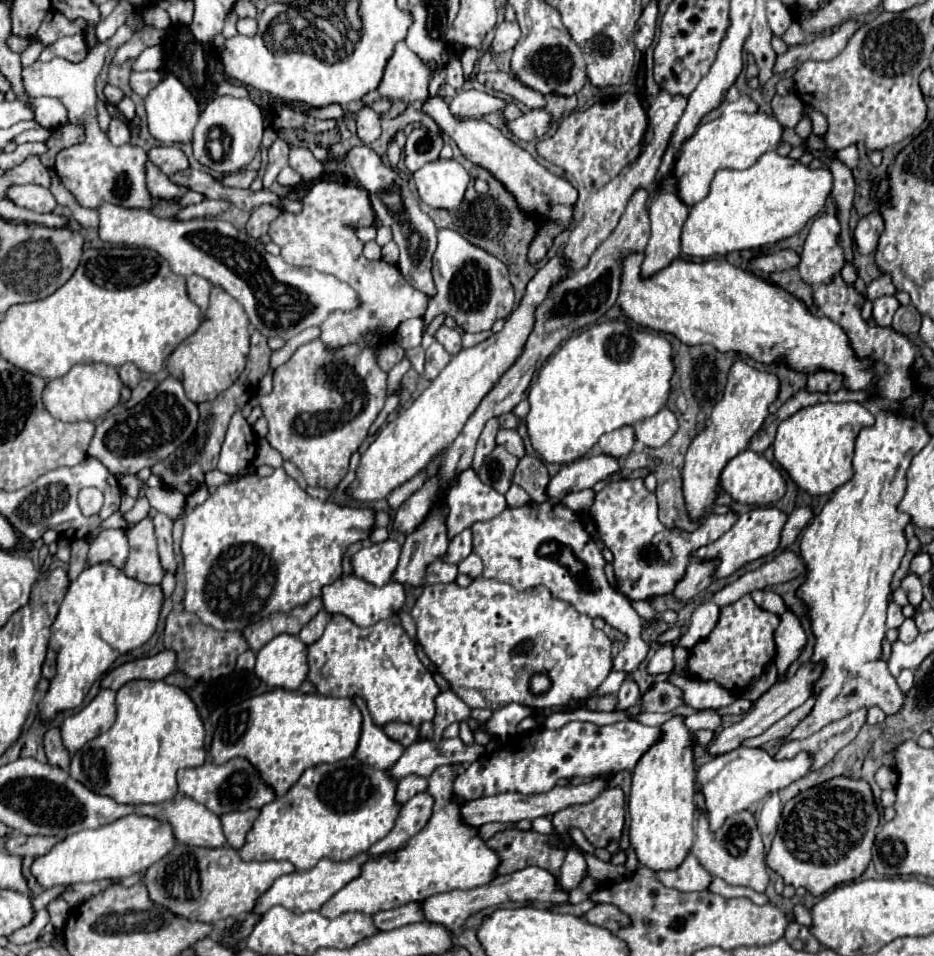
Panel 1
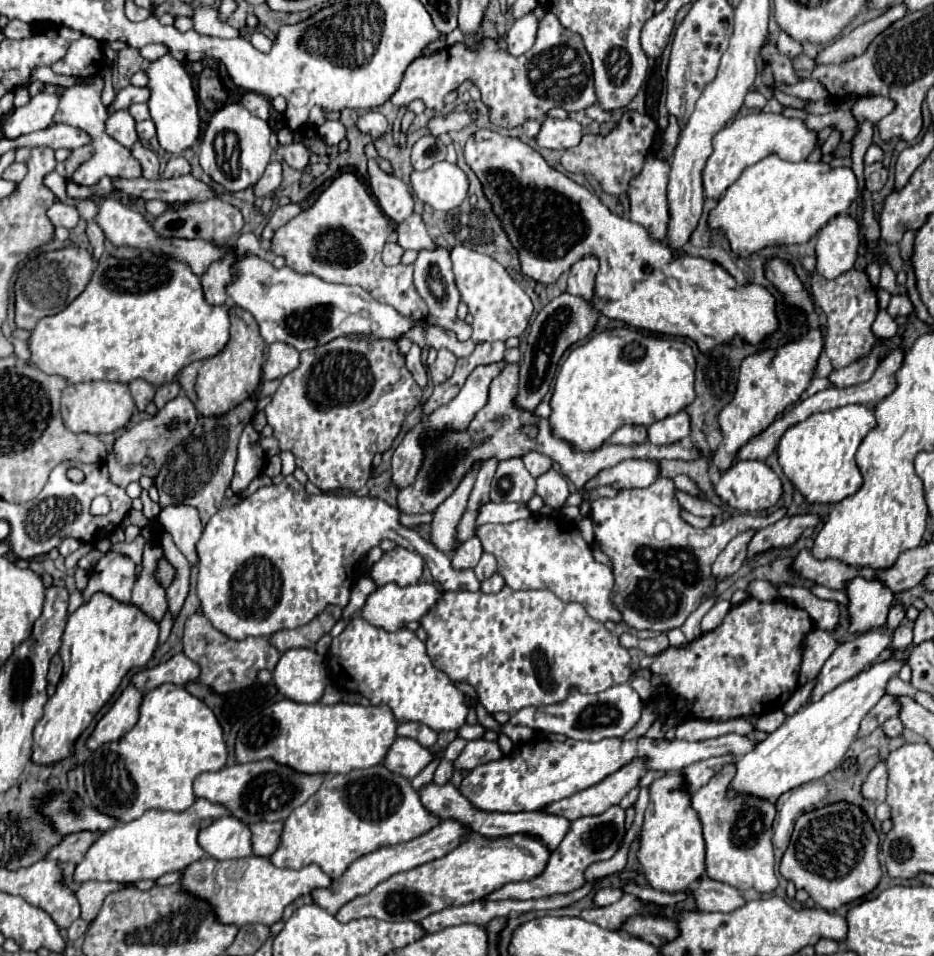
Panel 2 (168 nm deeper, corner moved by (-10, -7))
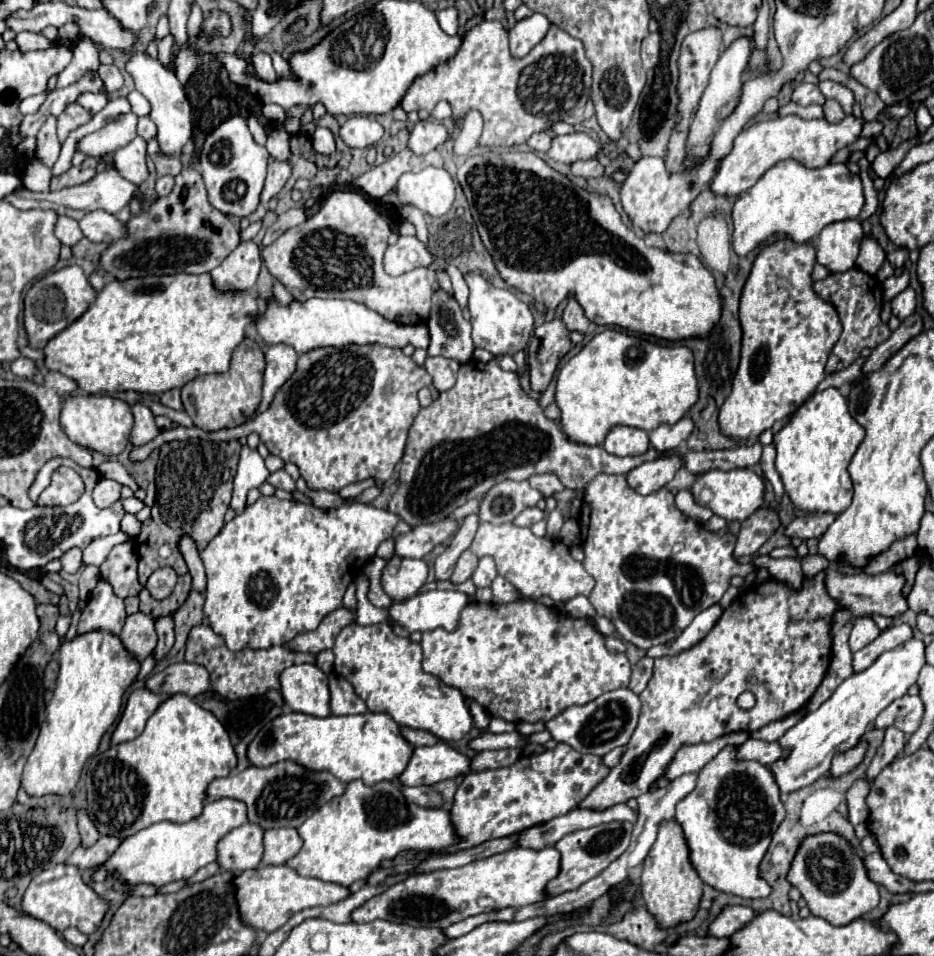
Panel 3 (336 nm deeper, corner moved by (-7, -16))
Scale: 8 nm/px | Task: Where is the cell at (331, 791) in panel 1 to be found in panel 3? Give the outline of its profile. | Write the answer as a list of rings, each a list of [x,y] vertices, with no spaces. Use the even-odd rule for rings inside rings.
[[[362,780],[346,784],[344,796],[324,804],[324,808],[314,812],[298,832],[304,840],[304,848],[288,860],[288,866],[296,868],[300,876],[342,886],[368,878],[384,860],[394,860],[400,852],[442,852],[460,842],[450,810],[408,804],[394,782],[366,786]]]

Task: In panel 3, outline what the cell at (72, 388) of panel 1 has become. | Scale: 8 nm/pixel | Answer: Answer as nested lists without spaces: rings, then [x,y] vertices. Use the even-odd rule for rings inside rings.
[[[74,394],[62,406],[60,424],[72,442],[76,442],[84,448],[102,452],[106,456],[118,456],[128,444],[134,418],[132,418],[130,406],[124,400],[116,400],[110,396]]]

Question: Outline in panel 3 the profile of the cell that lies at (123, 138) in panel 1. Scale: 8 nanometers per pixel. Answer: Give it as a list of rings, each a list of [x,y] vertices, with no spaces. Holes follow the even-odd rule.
[[[134,112],[122,114],[116,120],[108,122],[104,128],[88,134],[84,140],[80,140],[78,150],[84,152],[86,156],[102,156],[102,154],[112,154],[116,148],[122,148],[130,140],[136,138],[136,122],[138,116]]]

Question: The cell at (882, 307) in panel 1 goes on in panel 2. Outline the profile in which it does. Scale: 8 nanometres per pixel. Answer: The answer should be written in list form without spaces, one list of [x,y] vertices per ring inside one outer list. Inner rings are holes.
[[[893,295],[891,301],[889,301],[889,307],[887,307],[887,313],[891,317],[899,317],[899,315],[909,315],[913,311],[913,305],[909,301],[907,295]]]

